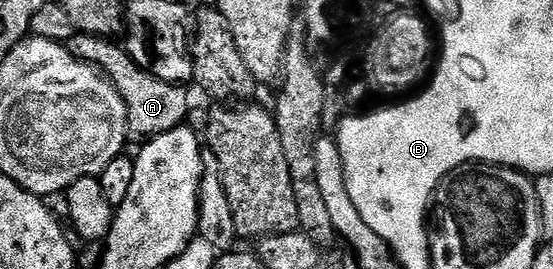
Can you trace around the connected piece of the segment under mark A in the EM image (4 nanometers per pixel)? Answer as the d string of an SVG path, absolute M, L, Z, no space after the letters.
M77 31L66 44L68 52L91 67L99 69L116 87L116 92L128 110L128 138L136 145L181 126L188 115L188 95L179 83L167 83L139 67L123 46L120 47L107 35L91 35Z

